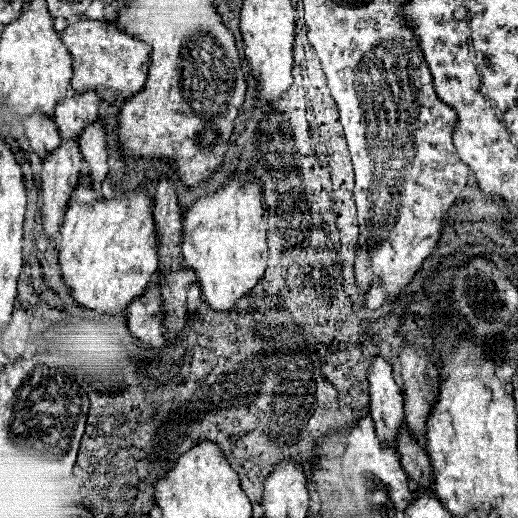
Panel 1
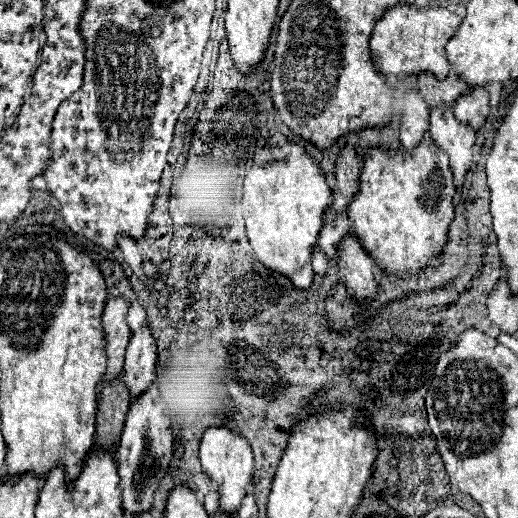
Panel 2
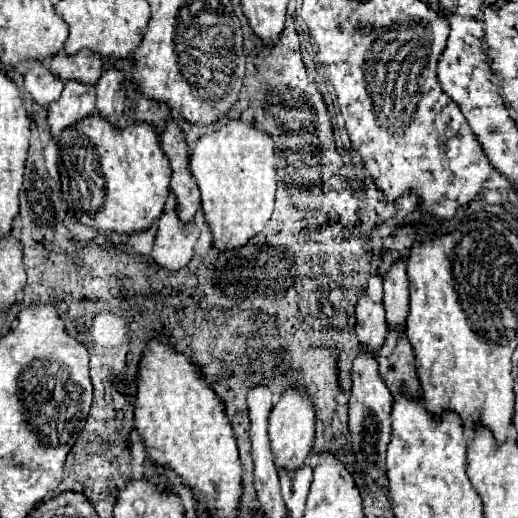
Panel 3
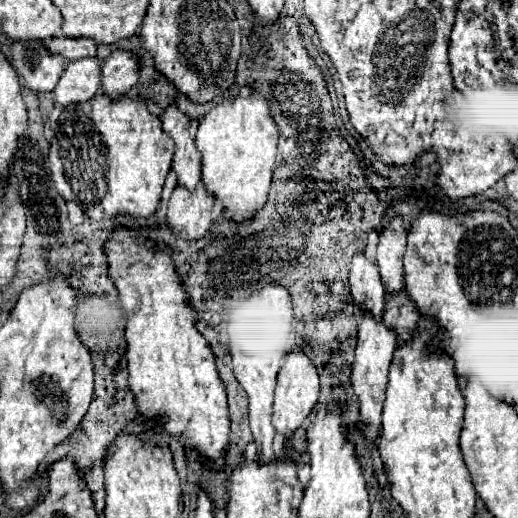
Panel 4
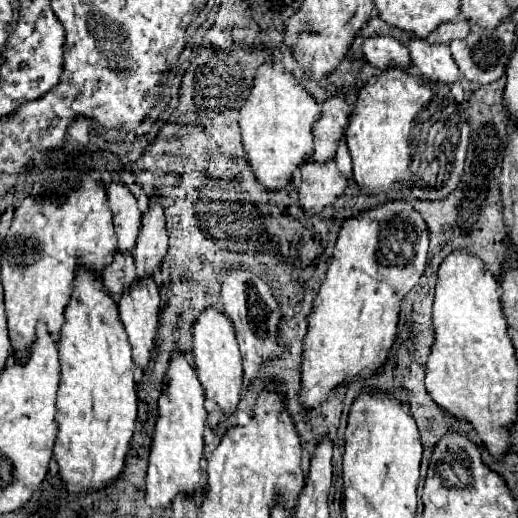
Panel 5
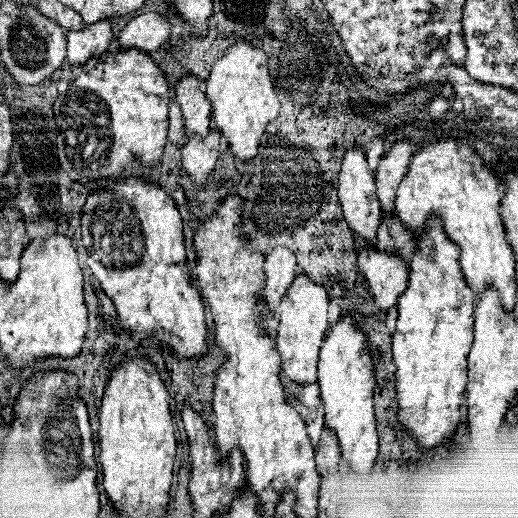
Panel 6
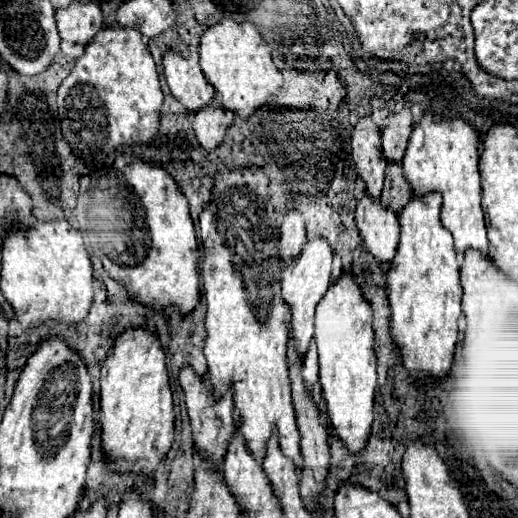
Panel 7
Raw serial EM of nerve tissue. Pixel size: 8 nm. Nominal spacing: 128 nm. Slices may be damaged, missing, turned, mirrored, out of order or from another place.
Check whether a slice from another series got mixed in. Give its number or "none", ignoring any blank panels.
none

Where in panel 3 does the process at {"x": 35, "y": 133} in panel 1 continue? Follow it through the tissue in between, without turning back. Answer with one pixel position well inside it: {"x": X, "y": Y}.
{"x": 41, "y": 85}

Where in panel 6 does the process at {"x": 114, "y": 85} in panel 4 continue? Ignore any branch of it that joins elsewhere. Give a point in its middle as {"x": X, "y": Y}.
{"x": 149, "y": 32}

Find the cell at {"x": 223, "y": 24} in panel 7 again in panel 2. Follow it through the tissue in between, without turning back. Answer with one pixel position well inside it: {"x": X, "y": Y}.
{"x": 284, "y": 191}

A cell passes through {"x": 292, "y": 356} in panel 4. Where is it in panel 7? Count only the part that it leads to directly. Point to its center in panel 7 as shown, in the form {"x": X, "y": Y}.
{"x": 307, "y": 278}

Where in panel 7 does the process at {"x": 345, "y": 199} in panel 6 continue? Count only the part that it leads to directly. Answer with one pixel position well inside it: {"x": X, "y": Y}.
{"x": 369, "y": 160}

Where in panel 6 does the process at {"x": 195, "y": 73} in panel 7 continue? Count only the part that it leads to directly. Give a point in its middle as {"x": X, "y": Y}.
{"x": 190, "y": 94}

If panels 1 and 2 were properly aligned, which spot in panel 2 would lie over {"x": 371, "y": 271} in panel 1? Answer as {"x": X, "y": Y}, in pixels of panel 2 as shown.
{"x": 146, "y": 271}

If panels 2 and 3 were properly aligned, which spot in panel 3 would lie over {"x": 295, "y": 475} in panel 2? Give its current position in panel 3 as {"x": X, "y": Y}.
{"x": 222, "y": 475}

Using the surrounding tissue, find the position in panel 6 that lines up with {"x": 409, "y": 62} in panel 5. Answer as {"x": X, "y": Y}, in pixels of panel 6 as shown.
{"x": 111, "y": 60}

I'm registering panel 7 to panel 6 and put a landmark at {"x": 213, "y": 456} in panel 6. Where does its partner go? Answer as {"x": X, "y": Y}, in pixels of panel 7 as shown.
{"x": 210, "y": 453}

